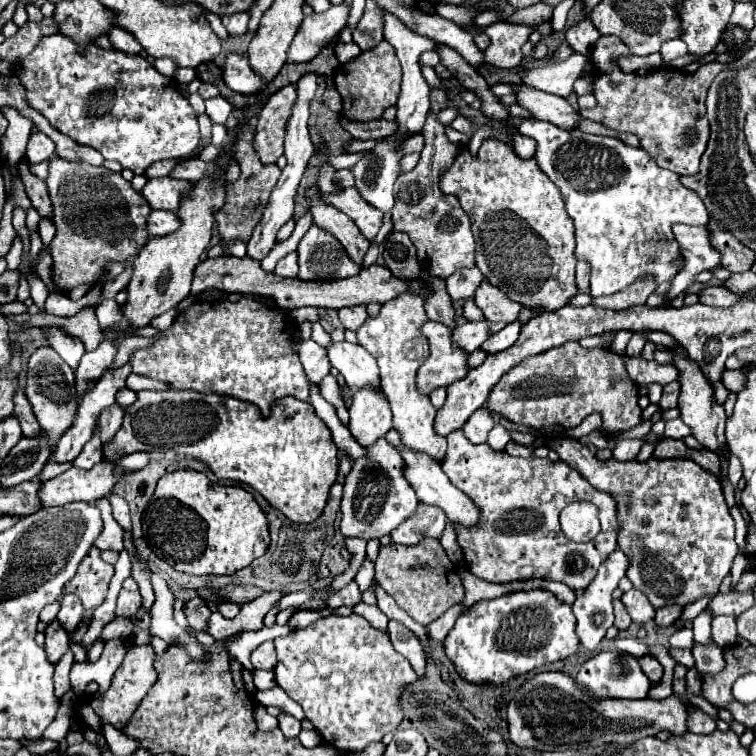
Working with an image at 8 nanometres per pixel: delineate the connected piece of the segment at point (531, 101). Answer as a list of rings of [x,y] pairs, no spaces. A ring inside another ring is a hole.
[[[516,85],[518,87],[518,101],[522,107],[530,109],[536,119],[560,125],[560,129],[576,129],[580,121],[580,113],[562,97],[550,95],[544,91],[538,91],[528,85]]]

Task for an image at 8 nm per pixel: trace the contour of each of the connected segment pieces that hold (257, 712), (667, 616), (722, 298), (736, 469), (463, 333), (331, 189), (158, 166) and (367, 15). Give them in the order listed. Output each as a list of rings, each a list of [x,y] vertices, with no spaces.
[[[256,703],[256,709],[254,709],[254,717],[256,717],[256,723],[258,723],[258,729],[260,731],[274,731],[278,727],[278,719],[268,715],[264,705]]]
[[[666,605],[666,607],[660,607],[656,609],[656,623],[660,627],[668,627],[672,623],[676,623],[682,615],[682,607],[680,605]]]
[[[708,287],[700,293],[700,303],[710,307],[732,307],[736,301],[738,295],[734,295],[726,287]]]
[[[730,455],[730,467],[728,467],[728,475],[730,475],[730,481],[734,485],[738,485],[740,477],[742,477],[742,465],[740,465],[740,459],[736,459],[736,455]]]
[[[468,321],[452,331],[452,339],[456,339],[462,349],[468,349],[468,353],[474,353],[488,339],[488,321]]]
[[[330,165],[320,167],[320,177],[318,177],[320,191],[324,191],[324,193],[338,193],[338,191],[342,191],[342,189],[334,183],[334,175],[336,175],[336,169],[332,169]]]
[[[166,159],[166,161],[158,161],[154,163],[148,171],[146,171],[146,177],[158,177],[158,175],[168,175],[180,161],[178,159]]]
[[[366,3],[364,15],[356,25],[356,33],[352,33],[354,43],[360,47],[360,51],[374,49],[384,39],[382,31],[384,31],[384,23],[382,23],[380,9],[376,9],[376,5],[372,7],[370,3]]]

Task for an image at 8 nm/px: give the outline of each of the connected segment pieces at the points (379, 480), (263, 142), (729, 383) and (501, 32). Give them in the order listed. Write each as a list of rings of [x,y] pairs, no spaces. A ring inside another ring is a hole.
[[[378,439],[374,447],[368,449],[368,457],[356,459],[352,465],[350,475],[344,481],[344,497],[342,497],[342,521],[340,531],[344,537],[360,537],[364,541],[380,539],[384,535],[390,535],[392,529],[396,529],[404,519],[412,517],[418,505],[418,497],[412,489],[412,485],[404,479],[404,461],[400,457],[398,447],[392,447],[386,439]]]
[[[286,85],[278,93],[270,95],[258,115],[254,149],[260,161],[264,161],[264,165],[272,165],[278,161],[280,155],[284,155],[284,129],[294,103],[296,89],[294,85]]]
[[[726,369],[722,373],[722,383],[726,385],[726,389],[730,389],[730,393],[740,393],[740,389],[744,389],[746,385],[746,373],[742,369]]]
[[[496,21],[486,27],[488,37],[492,39],[488,51],[484,51],[484,65],[498,69],[512,69],[522,63],[522,45],[528,41],[532,25],[510,25],[508,21]]]

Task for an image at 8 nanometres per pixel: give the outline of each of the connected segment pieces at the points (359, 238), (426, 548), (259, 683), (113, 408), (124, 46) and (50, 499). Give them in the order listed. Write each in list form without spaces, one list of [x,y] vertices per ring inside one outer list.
[[[310,189],[306,197],[310,201],[310,211],[314,215],[314,223],[320,225],[322,229],[326,229],[328,233],[332,233],[344,245],[348,257],[358,267],[364,267],[364,255],[366,255],[370,243],[360,233],[360,229],[356,229],[356,223],[350,217],[346,217],[342,211],[338,211],[336,207],[322,203],[322,199],[316,191]]]
[[[424,539],[418,545],[388,545],[380,547],[376,561],[378,585],[394,597],[400,609],[404,609],[414,621],[424,627],[438,619],[446,609],[456,605],[464,597],[464,587],[456,575],[440,541]]]
[[[256,671],[256,673],[254,673],[254,685],[256,685],[258,691],[272,689],[272,685],[276,685],[274,673],[272,673],[272,671]]]
[[[110,405],[108,409],[104,409],[104,413],[100,413],[100,439],[102,443],[112,441],[112,437],[116,435],[116,431],[122,425],[122,417],[124,417],[124,409],[120,409],[120,405]]]
[[[112,27],[112,29],[108,29],[106,37],[110,39],[112,47],[114,47],[114,49],[118,49],[118,51],[132,53],[132,55],[142,51],[142,49],[140,49],[140,45],[138,45],[138,41],[136,41],[128,31],[124,31],[124,29],[120,29],[120,27]]]
[[[98,463],[88,471],[70,467],[58,477],[42,483],[40,509],[66,505],[72,501],[94,503],[96,499],[106,497],[122,477],[124,475],[114,475],[112,463]]]

